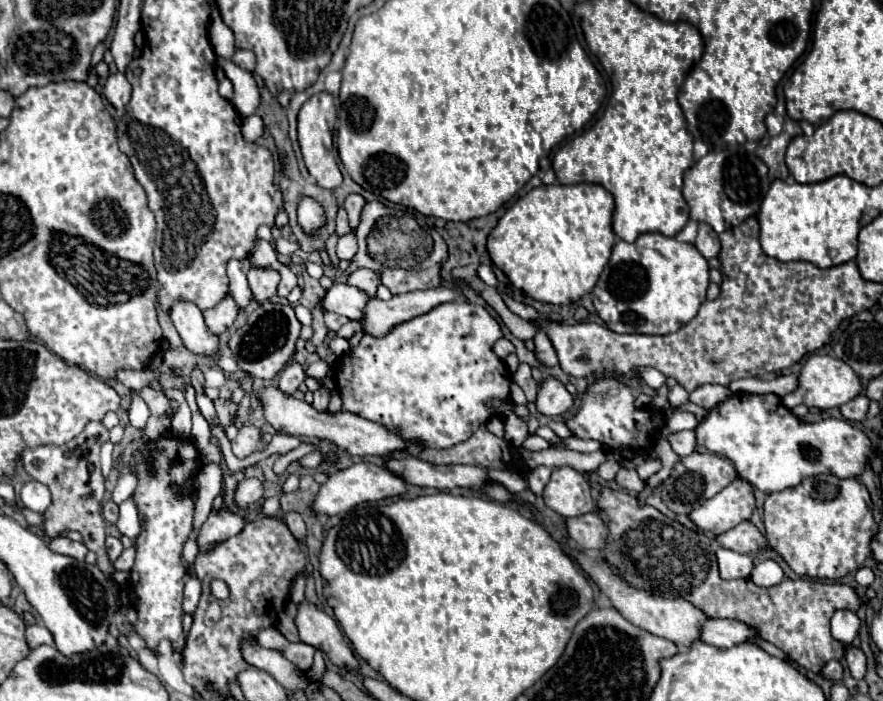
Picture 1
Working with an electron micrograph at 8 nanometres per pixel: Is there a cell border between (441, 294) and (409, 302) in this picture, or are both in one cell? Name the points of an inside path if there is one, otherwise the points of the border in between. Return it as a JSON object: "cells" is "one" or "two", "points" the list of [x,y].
{"cells":"one","points":[[425,300]]}

